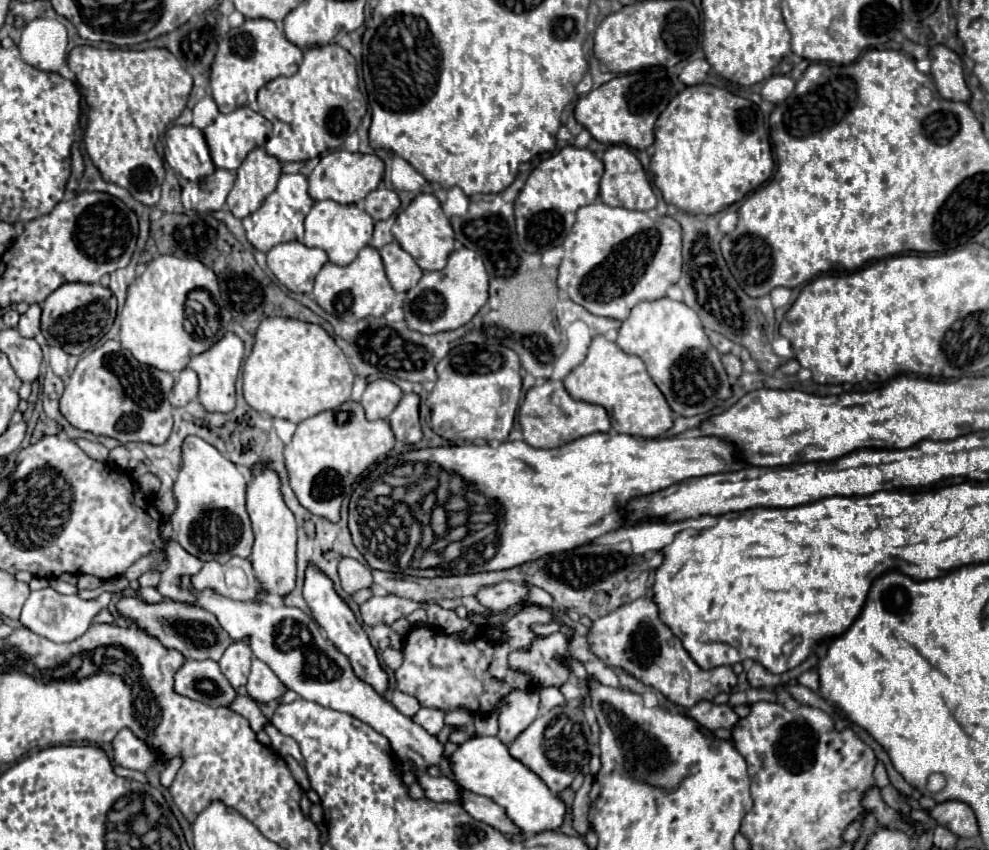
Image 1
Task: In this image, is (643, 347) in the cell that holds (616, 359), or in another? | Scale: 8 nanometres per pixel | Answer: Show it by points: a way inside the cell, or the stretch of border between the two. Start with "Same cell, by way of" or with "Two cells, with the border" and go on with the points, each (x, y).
Two cells, with the border (614, 340), (625, 353), (636, 355), (643, 360), (651, 379), (665, 396), (675, 417)

